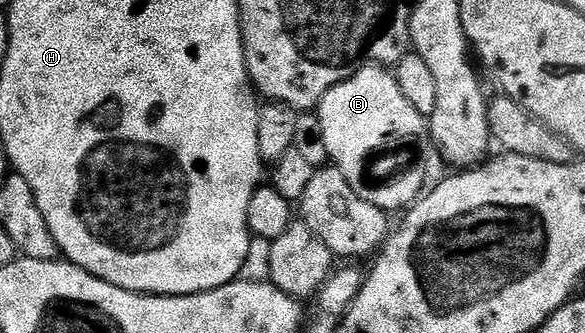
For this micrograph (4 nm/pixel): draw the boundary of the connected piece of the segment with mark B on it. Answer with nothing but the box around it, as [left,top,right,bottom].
[319,65,430,213]

